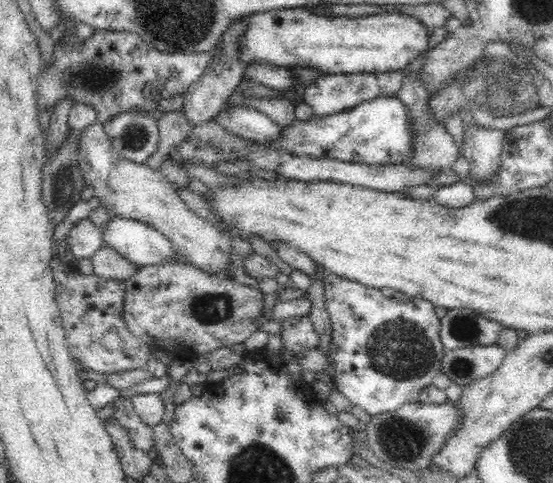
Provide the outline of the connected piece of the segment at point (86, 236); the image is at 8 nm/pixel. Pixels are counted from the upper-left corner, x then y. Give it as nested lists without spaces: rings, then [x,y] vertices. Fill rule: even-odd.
[[[85,218],[73,225],[66,241],[75,257],[91,259],[95,251],[105,246],[103,235],[89,218]]]

